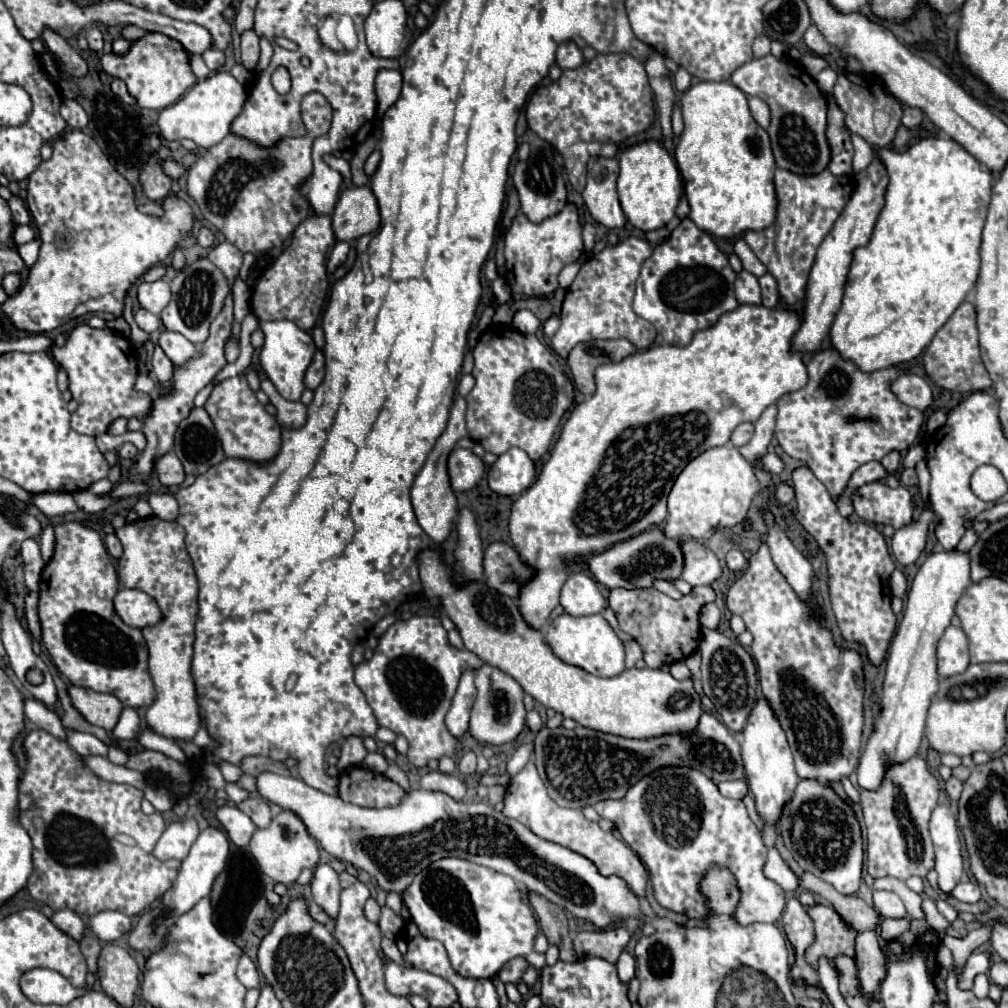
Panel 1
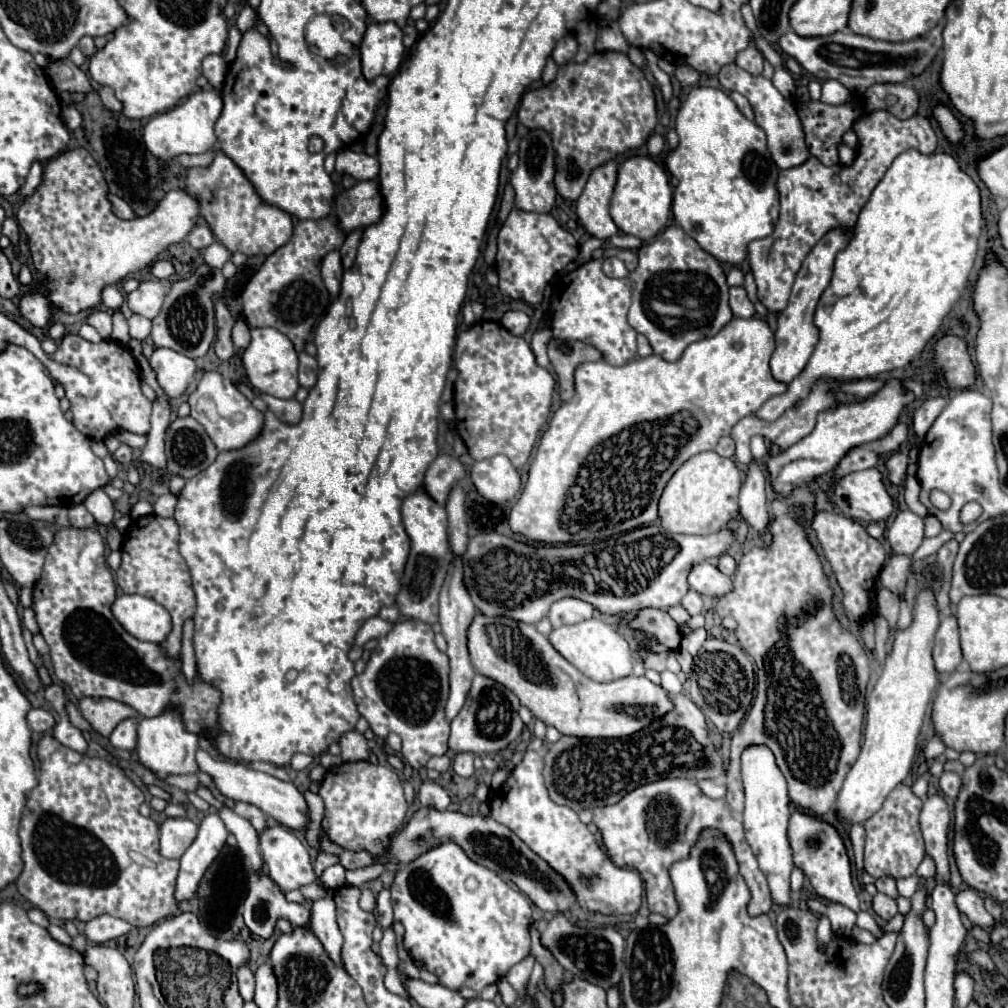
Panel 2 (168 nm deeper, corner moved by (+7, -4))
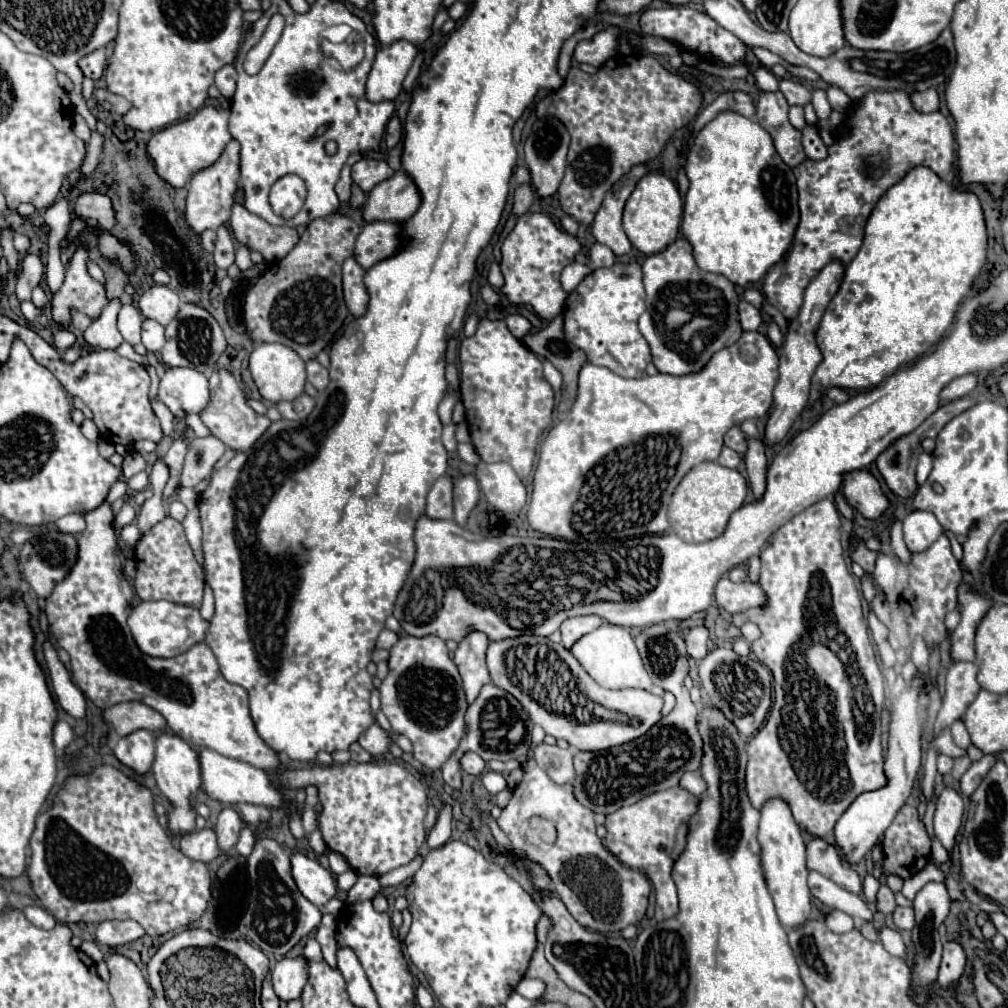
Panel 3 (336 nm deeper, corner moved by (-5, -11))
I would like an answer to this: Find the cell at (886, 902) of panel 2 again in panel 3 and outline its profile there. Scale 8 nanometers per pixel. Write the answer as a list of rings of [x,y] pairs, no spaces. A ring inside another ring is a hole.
[[[897,907],[893,911],[893,923],[899,927],[899,929],[907,929],[911,931],[913,929],[913,909],[911,907]]]

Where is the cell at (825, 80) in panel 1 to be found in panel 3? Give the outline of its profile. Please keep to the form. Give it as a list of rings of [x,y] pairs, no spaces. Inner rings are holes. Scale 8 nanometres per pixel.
[[[817,89],[817,91],[813,93],[813,99],[811,99],[811,103],[813,103],[815,111],[817,111],[817,117],[819,117],[821,121],[825,121],[825,119],[829,117],[829,113],[831,113],[831,105],[829,105],[829,101],[827,101],[827,95],[825,95],[825,91]]]

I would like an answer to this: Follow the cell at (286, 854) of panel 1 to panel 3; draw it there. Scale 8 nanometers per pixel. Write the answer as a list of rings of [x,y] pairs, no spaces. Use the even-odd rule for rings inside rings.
[[[303,853],[291,855],[291,875],[297,883],[297,889],[303,893],[303,897],[317,907],[333,899],[337,891],[333,875],[327,869],[323,869],[315,859]]]

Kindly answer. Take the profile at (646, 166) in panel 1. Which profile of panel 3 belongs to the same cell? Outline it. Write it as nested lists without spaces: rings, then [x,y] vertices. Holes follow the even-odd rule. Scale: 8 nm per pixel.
[[[647,173],[645,177],[641,177],[635,191],[625,203],[623,229],[629,241],[633,243],[633,247],[637,247],[645,255],[653,255],[677,239],[679,225],[681,225],[681,213],[683,213],[683,199],[675,183],[663,173]]]

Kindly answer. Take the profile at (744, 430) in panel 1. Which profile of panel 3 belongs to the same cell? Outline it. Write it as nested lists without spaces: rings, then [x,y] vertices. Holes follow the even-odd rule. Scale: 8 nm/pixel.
[[[723,447],[721,455],[719,455],[719,459],[717,459],[719,465],[723,465],[723,467],[733,467],[733,469],[739,465],[739,461],[741,461],[739,453],[733,451],[733,449],[729,449],[729,447]]]

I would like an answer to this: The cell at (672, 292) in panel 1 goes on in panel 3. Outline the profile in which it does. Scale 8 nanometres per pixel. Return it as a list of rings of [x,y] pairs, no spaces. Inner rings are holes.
[[[677,239],[675,243],[671,243],[667,249],[663,249],[661,253],[649,255],[643,263],[643,283],[645,283],[645,291],[647,291],[647,299],[645,299],[645,313],[639,317],[639,331],[641,335],[647,339],[649,347],[651,347],[651,355],[653,355],[653,363],[657,367],[657,371],[661,373],[669,373],[669,375],[687,375],[687,373],[695,373],[699,371],[713,353],[717,353],[723,347],[733,345],[743,329],[737,321],[737,305],[739,305],[739,295],[735,291],[735,285],[717,273],[707,273],[701,271],[695,265],[695,257],[693,257],[693,247],[687,239]],[[669,313],[679,313],[681,317],[691,317],[689,321],[679,321],[675,323],[677,327],[671,329],[667,325],[667,315]]]

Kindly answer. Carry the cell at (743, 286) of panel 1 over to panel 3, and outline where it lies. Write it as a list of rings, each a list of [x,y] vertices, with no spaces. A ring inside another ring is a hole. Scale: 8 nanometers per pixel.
[[[747,301],[739,303],[739,319],[741,319],[741,327],[745,331],[757,331],[763,325],[763,317],[761,311],[757,307],[753,307]]]

